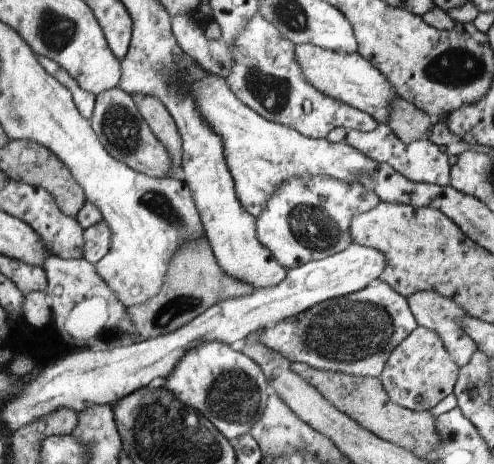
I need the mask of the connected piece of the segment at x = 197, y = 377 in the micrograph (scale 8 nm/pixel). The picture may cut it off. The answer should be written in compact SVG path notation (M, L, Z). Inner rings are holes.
M214 341L194 347L181 358L166 380L156 383L170 390L179 401L194 410L207 416L210 414L210 422L227 439L234 440L252 432L262 420L267 407L271 389L260 367L253 358L236 352L236 348L232 350L230 345Z

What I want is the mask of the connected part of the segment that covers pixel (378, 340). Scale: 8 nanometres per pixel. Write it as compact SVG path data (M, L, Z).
M376 280L365 289L346 296L334 297L314 305L302 318L279 322L274 329L264 330L261 342L283 354L291 363L299 362L323 371L334 371L363 377L378 377L390 353L418 326L408 301L390 285Z

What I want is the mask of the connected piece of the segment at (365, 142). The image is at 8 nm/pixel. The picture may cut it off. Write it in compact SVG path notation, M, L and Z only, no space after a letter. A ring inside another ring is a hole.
M379 124L369 133L349 130L344 141L368 158L392 166L395 171L398 171L408 180L417 183L432 183L438 186L446 186L450 182L451 166L448 163L449 155L444 148L440 148L429 139L420 139L406 144L396 136L390 125Z

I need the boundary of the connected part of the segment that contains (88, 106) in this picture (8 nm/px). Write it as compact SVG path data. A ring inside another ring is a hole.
M37 54L36 58L38 58L41 65L45 67L45 69L49 71L49 73L53 75L62 86L70 91L76 109L78 109L84 118L90 120L95 107L95 94L84 90L76 82L76 79L72 78L71 74L68 74L66 70L51 58L41 56L41 54Z

